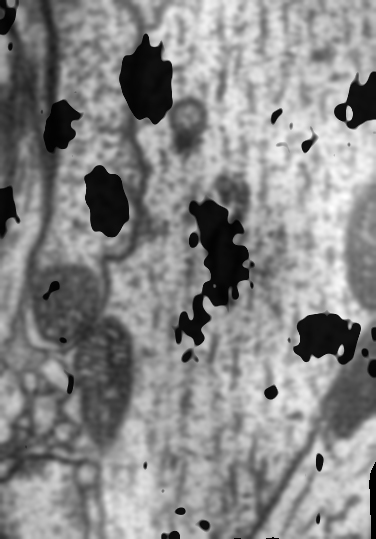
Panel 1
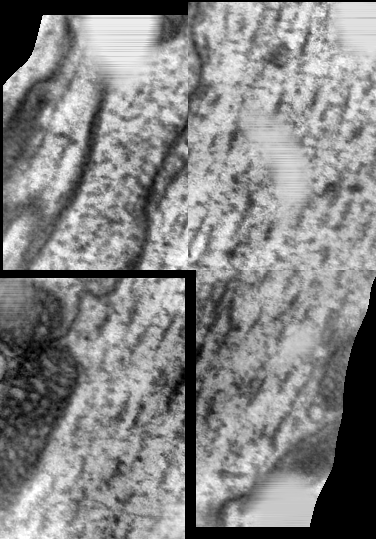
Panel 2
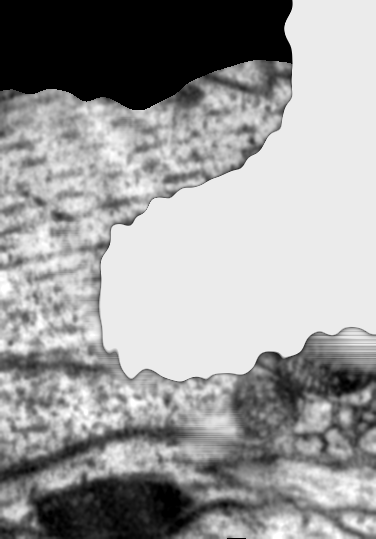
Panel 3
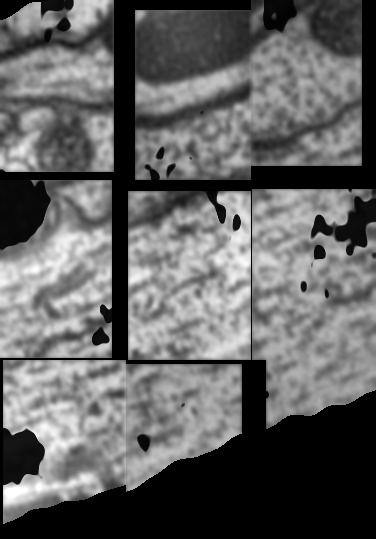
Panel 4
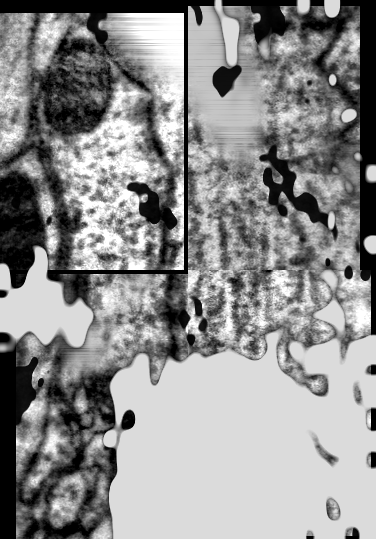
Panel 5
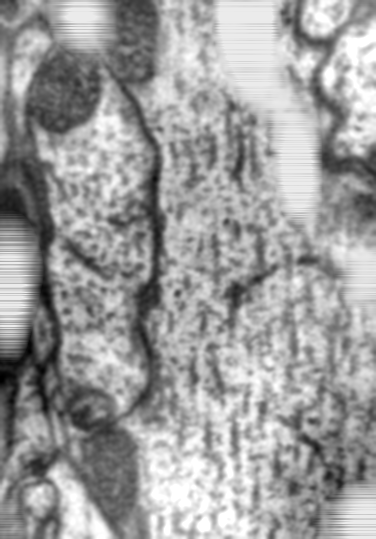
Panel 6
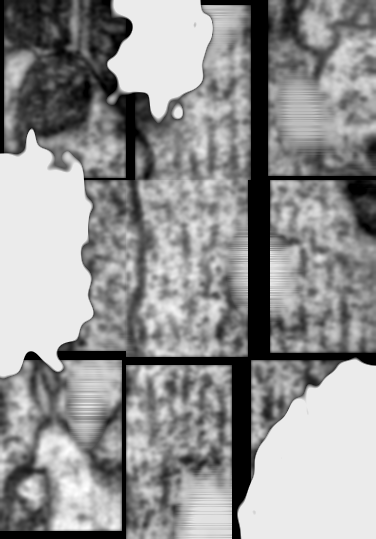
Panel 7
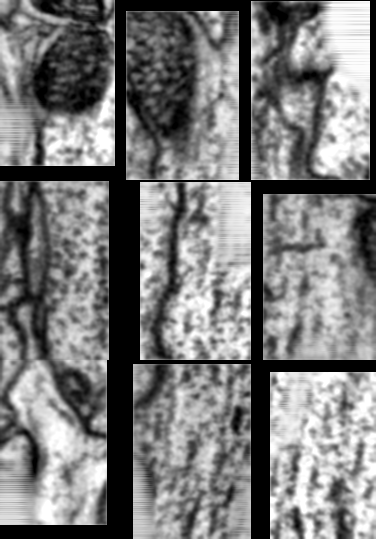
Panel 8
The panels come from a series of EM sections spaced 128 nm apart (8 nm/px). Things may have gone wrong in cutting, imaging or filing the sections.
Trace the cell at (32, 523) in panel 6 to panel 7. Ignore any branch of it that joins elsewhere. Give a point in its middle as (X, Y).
(32, 489)

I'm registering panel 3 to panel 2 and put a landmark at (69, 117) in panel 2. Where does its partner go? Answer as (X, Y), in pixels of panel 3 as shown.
(58, 479)

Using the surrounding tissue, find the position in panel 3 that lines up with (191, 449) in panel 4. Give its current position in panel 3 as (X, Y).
(214, 98)

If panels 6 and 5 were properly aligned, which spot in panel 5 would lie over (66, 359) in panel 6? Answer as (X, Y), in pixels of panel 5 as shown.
(97, 364)

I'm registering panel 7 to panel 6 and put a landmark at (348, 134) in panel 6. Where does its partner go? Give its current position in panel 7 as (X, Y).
(353, 124)

